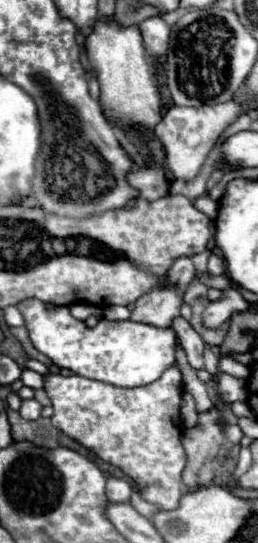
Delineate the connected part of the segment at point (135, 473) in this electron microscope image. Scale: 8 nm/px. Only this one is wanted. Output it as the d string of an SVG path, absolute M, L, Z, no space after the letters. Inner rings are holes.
M177 366L143 388L91 384L89 378L51 374L45 378L45 392L55 410L51 416L55 428L95 452L101 460L121 468L137 482L139 494L147 502L153 500L153 504L163 510L175 510L175 506L179 506L183 494L181 472L187 464L187 456L181 444L179 402L183 382Z

